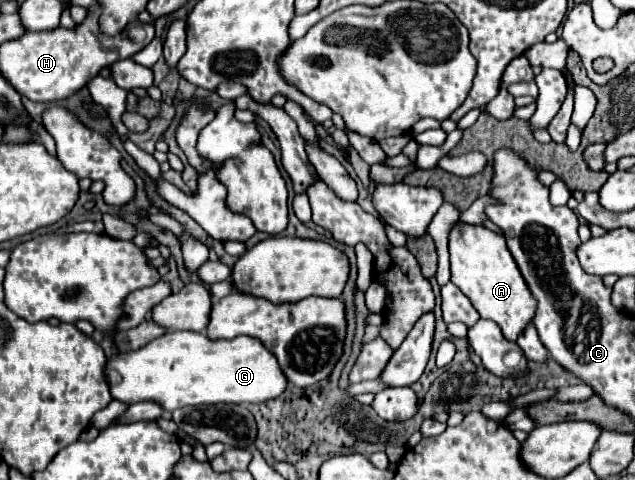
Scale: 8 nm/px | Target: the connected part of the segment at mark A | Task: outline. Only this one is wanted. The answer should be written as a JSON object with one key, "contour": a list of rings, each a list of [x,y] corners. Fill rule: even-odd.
{"contour":[[[456,222],[448,234],[452,282],[470,298],[482,318],[496,322],[508,340],[516,340],[526,324],[534,318],[536,300],[526,288],[526,282],[506,246],[504,234],[484,226]]]}

